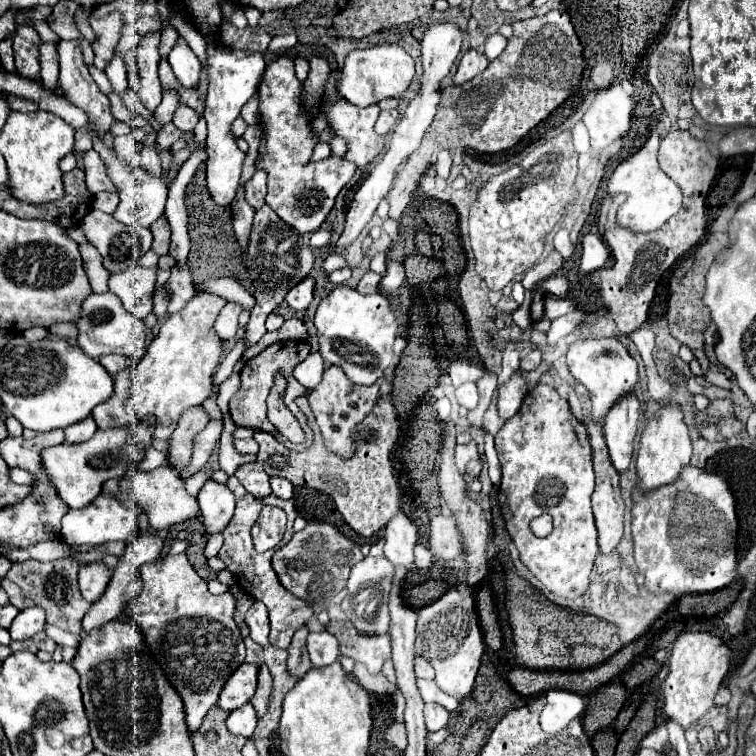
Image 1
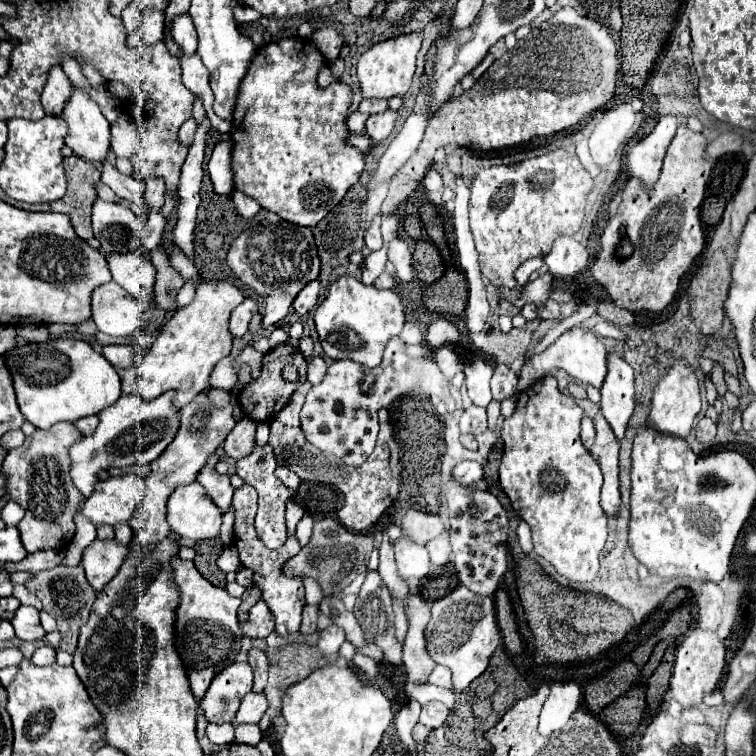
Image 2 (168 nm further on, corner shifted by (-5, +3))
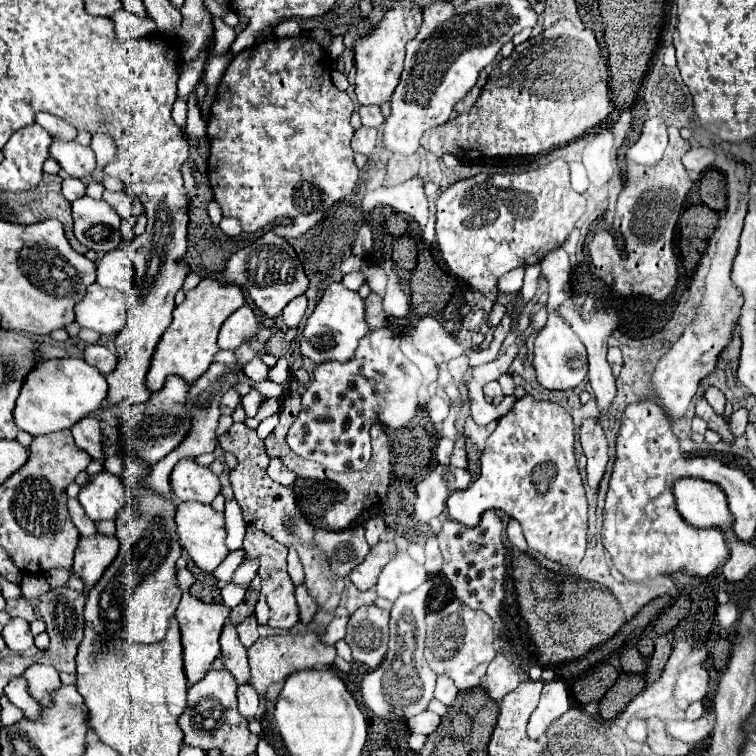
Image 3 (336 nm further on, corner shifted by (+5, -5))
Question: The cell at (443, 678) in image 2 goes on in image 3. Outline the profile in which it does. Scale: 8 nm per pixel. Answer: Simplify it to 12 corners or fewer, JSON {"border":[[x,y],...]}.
{"border":[[438,676],[434,698],[448,706],[458,690],[448,676]]}

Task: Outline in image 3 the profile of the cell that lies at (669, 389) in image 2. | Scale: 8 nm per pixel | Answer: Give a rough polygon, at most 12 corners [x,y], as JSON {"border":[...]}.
{"border":[[748,202],[718,240],[696,320],[658,360],[656,400],[686,414],[730,342],[742,294],[730,280]]}

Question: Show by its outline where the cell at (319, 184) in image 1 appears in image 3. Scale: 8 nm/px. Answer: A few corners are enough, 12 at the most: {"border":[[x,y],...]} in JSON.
{"border":[[310,38],[228,66],[208,180],[290,240],[350,194],[354,104]]}

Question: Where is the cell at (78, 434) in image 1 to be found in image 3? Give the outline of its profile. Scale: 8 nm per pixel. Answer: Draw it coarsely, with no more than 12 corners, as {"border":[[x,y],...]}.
{"border":[[86,416],[70,428],[78,448],[94,460],[102,456],[100,422]]}

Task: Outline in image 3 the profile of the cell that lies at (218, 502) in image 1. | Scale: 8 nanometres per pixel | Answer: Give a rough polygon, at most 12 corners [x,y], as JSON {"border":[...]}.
{"border":[[192,458],[174,468],[170,484],[178,500],[212,504],[218,476]]}

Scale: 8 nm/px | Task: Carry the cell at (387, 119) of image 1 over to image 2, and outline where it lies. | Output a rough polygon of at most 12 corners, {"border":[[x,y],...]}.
{"border":[[398,112],[368,118],[366,134],[380,144],[394,130]]}

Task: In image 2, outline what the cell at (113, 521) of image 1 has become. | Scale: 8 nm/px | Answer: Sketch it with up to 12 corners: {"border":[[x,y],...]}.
{"border":[[139,475],[96,484],[84,516],[98,524],[128,522],[144,500]]}

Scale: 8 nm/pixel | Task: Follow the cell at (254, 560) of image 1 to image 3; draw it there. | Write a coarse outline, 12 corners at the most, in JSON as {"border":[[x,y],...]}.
{"border":[[246,528],[242,550],[260,560],[258,624],[290,630],[298,622],[288,548]]}

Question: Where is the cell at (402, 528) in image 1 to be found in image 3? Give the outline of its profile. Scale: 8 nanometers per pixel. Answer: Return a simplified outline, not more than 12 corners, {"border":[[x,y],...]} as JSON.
{"border":[[398,552],[380,572],[378,596],[396,600],[428,580],[426,570]]}

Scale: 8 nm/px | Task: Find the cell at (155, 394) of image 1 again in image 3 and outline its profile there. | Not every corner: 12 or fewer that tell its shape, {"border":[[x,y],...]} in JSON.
{"border":[[200,280],[174,308],[146,374],[194,384],[208,370],[238,286]]}

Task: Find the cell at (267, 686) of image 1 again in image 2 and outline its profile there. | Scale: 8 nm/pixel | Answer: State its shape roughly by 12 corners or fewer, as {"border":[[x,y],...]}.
{"border":[[258,648],[248,650],[254,670],[254,690],[264,692],[268,680],[268,658]]}

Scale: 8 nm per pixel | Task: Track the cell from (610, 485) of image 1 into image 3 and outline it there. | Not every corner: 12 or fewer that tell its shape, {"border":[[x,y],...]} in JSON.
{"border":[[594,418],[582,422],[588,486],[598,490],[608,464],[608,440]]}

